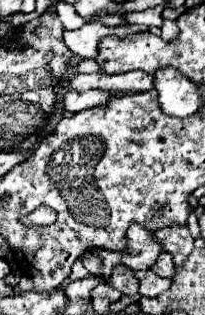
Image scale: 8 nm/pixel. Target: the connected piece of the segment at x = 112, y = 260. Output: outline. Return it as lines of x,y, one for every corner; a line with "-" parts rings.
95,249
101,260
103,261
103,277
108,280
112,274
112,270
115,266
121,263
121,257
123,257
123,252
111,252
103,249

